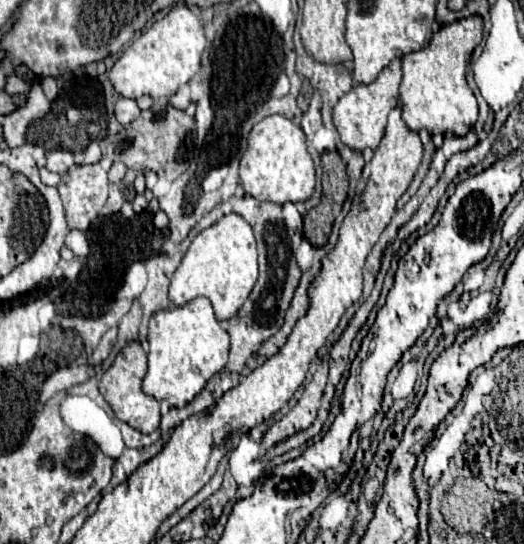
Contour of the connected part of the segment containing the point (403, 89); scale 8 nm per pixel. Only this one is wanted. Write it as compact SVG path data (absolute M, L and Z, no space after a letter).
M464 17L462 21L454 21L454 25L444 25L424 49L402 57L404 77L400 83L400 103L402 117L412 131L426 127L430 133L450 131L462 137L476 123L478 103L466 83L466 67L474 47L482 41L482 25L480 17Z

